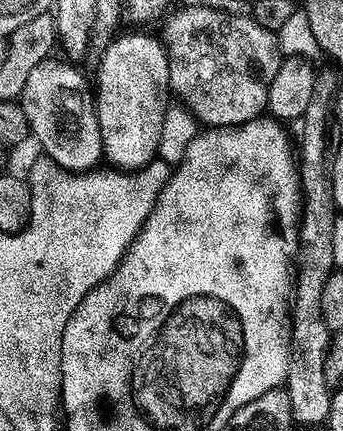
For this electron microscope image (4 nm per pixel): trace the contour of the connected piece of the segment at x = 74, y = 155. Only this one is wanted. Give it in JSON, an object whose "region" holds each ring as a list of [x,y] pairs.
{"region":[[[56,60],[37,64],[29,72],[29,80],[18,96],[19,107],[25,112],[27,129],[32,139],[39,141],[46,157],[62,170],[70,172],[91,172],[103,158],[103,141],[98,129],[83,130],[93,118],[93,106],[79,91],[83,78],[75,70],[62,66]]]}

